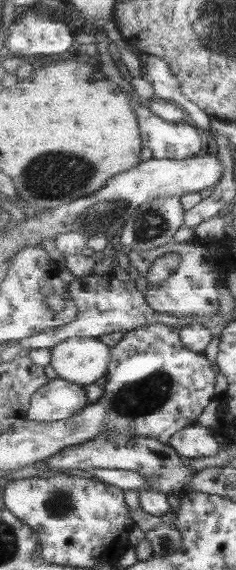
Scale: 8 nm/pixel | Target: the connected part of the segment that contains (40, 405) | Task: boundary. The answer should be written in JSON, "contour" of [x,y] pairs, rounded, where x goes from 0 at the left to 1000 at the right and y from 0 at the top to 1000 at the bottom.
{"contour":[[[225,658],[212,668],[136,695],[114,735],[182,740],[254,739],[322,728],[377,709],[360,677]]]}

